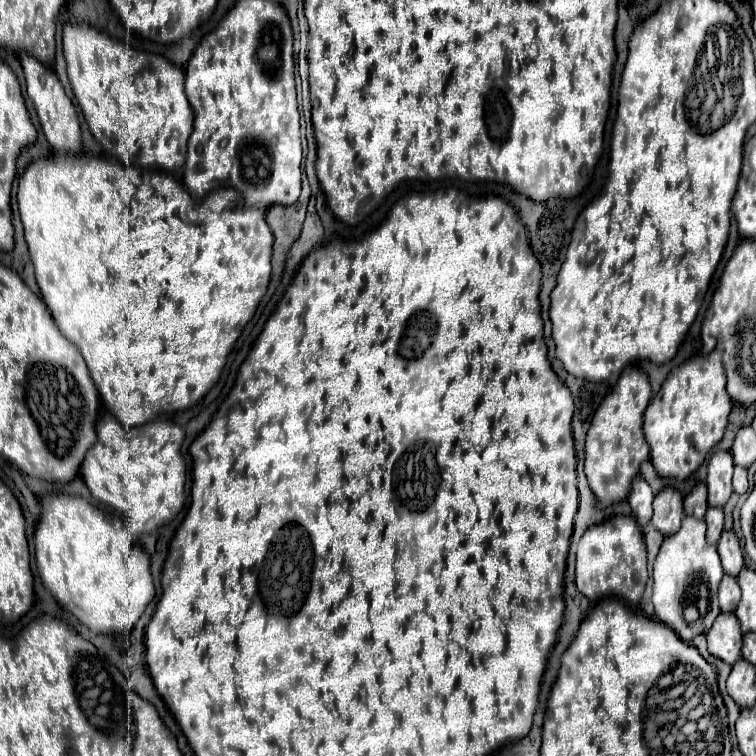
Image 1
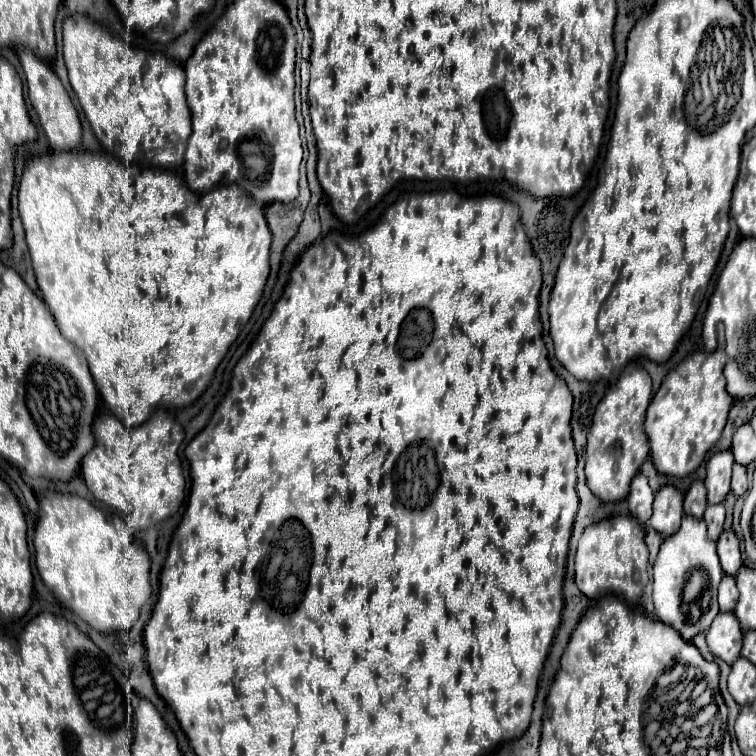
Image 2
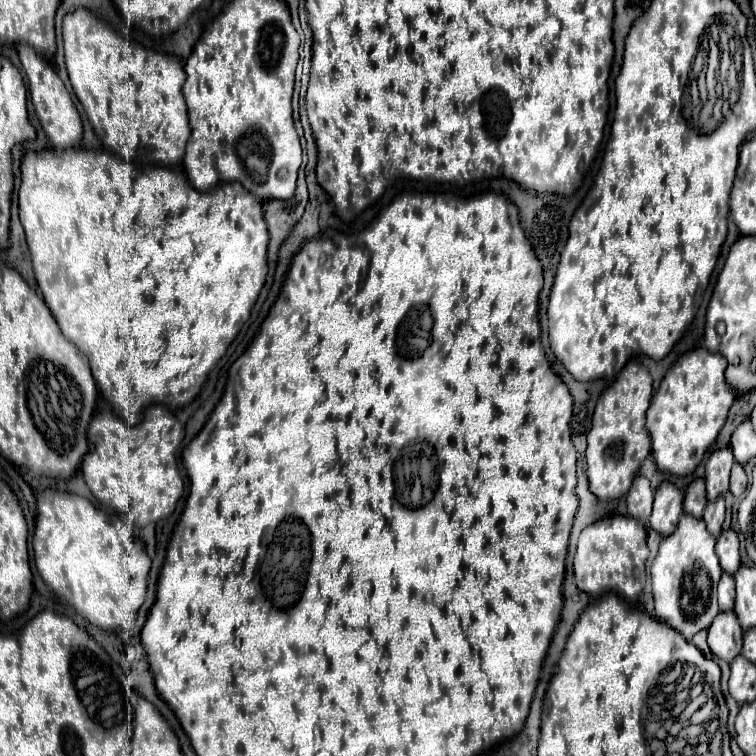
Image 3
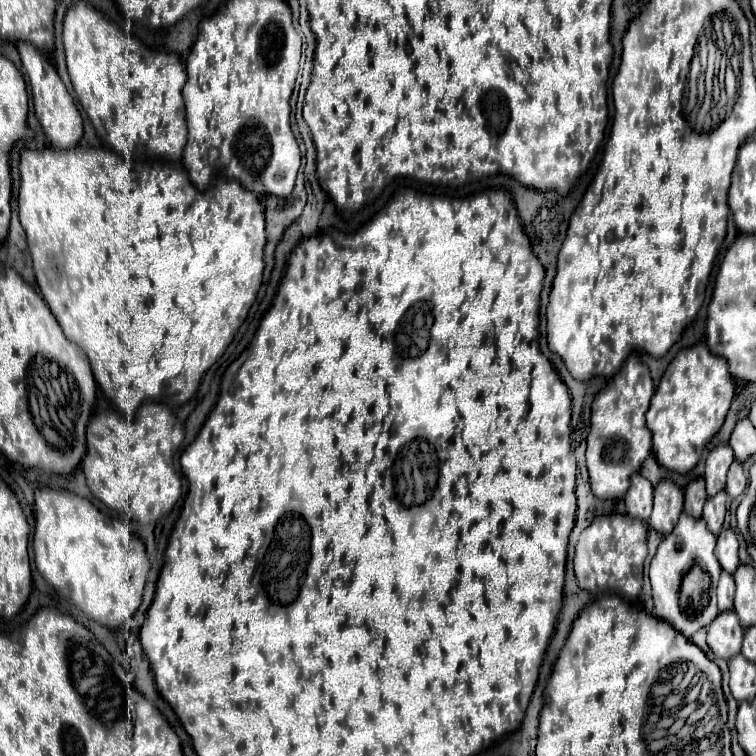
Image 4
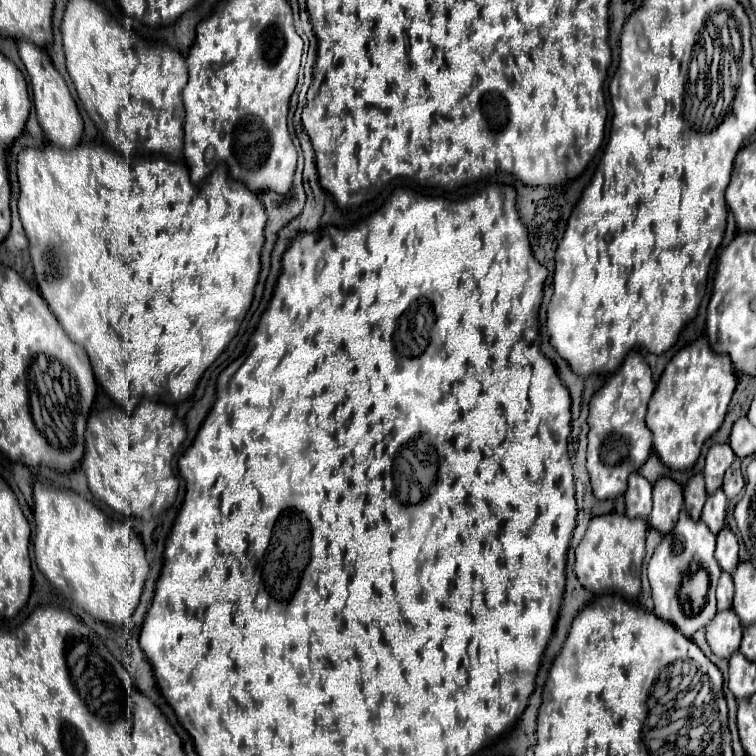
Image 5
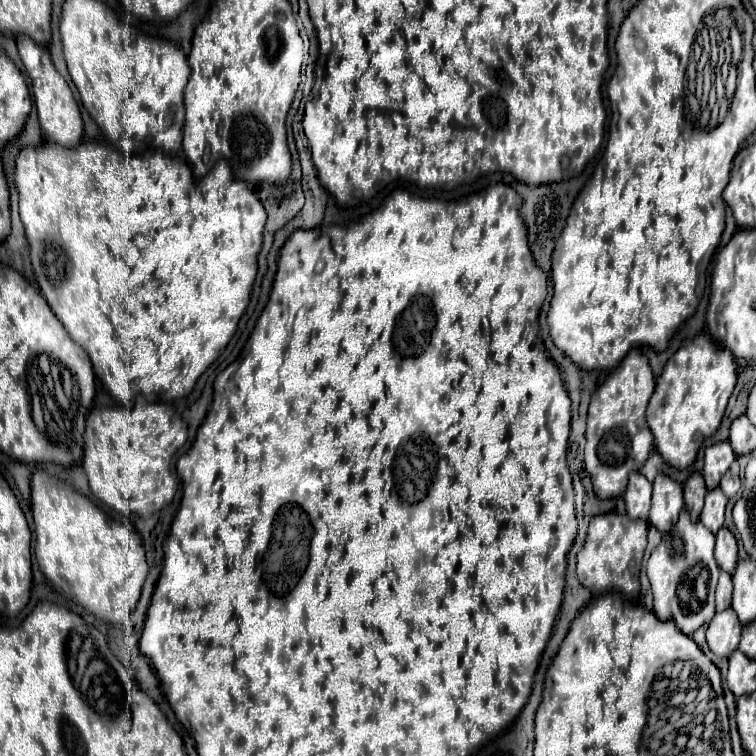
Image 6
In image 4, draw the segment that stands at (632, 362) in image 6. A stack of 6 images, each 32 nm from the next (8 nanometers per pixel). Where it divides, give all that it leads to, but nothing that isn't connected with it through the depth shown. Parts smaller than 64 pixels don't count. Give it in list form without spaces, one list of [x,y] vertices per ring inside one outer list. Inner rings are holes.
[[[628,356],[624,368],[602,388],[592,402],[590,432],[588,432],[588,474],[590,486],[596,498],[614,500],[622,498],[630,484],[630,474],[638,472],[642,462],[652,452],[652,436],[646,428],[644,414],[654,394],[650,370],[640,362],[638,356]]]

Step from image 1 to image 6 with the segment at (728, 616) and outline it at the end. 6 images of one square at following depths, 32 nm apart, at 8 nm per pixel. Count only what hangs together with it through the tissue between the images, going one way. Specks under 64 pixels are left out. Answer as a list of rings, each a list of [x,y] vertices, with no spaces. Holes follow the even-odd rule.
[[[726,608],[724,612],[716,612],[706,630],[706,640],[710,650],[716,656],[728,656],[732,650],[738,648],[740,630],[742,624],[736,612],[732,612],[732,608]]]

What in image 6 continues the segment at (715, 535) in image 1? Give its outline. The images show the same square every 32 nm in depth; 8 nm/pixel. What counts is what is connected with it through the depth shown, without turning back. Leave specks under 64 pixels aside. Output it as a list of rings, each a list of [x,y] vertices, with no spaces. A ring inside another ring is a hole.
[[[714,488],[706,494],[706,502],[700,514],[700,520],[712,530],[718,532],[724,524],[724,510],[726,510],[726,496],[720,488]]]

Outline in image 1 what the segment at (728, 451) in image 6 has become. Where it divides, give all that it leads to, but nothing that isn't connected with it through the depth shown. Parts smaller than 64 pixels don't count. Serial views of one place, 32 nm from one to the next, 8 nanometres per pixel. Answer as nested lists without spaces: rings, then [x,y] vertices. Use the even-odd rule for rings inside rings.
[[[716,452],[708,462],[708,504],[724,506],[732,494],[734,458],[730,452]]]

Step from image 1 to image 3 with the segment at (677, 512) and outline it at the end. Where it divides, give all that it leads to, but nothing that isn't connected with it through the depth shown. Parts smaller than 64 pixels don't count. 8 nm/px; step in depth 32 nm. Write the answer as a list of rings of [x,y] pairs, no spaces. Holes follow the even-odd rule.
[[[662,482],[654,494],[654,512],[650,516],[650,528],[662,536],[670,536],[676,530],[678,518],[682,514],[684,492],[672,482]]]

